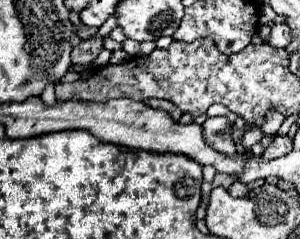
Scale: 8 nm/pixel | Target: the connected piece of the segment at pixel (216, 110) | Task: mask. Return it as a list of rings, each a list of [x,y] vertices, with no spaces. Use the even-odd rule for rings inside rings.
[[[213,104],[208,108],[206,112],[208,117],[214,117],[214,116],[224,116],[227,117],[231,124],[234,124],[234,122],[237,119],[237,115],[231,112],[226,106],[222,104]]]

